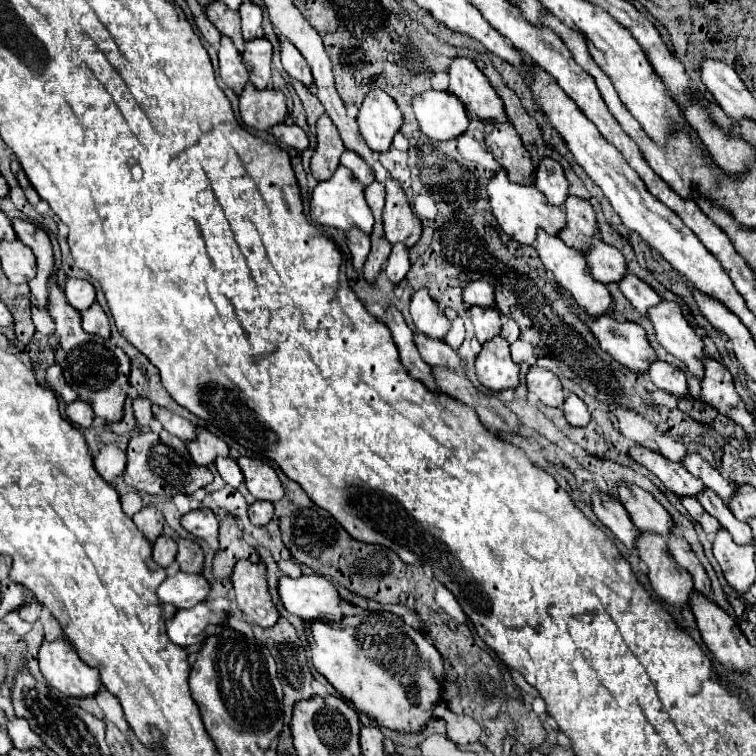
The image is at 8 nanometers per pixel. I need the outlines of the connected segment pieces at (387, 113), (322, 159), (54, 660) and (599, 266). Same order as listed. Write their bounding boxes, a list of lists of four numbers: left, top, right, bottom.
[[357,90,403,152],[311,114,343,180],[37,638,101,698],[585,240,627,284]]

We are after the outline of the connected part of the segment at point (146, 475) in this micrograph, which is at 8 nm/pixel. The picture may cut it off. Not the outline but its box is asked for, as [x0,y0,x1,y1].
[123,430,213,498]

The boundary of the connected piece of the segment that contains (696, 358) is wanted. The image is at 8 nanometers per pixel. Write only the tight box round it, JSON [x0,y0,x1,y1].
[649,302,705,378]

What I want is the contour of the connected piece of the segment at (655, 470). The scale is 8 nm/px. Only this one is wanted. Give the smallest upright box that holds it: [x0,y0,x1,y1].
[629,446,703,496]

